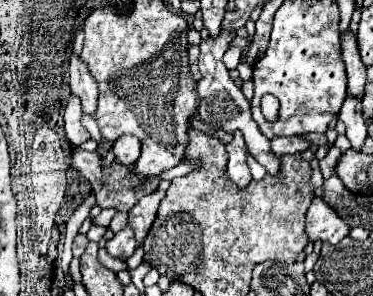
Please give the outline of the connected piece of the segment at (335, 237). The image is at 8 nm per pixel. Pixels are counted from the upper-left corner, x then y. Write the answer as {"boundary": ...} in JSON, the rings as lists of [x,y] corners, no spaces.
{"boundary":[[[314,197],[308,211],[306,211],[306,233],[310,241],[322,243],[338,243],[348,235],[350,227],[342,221],[334,209],[330,209],[322,197]]]}

